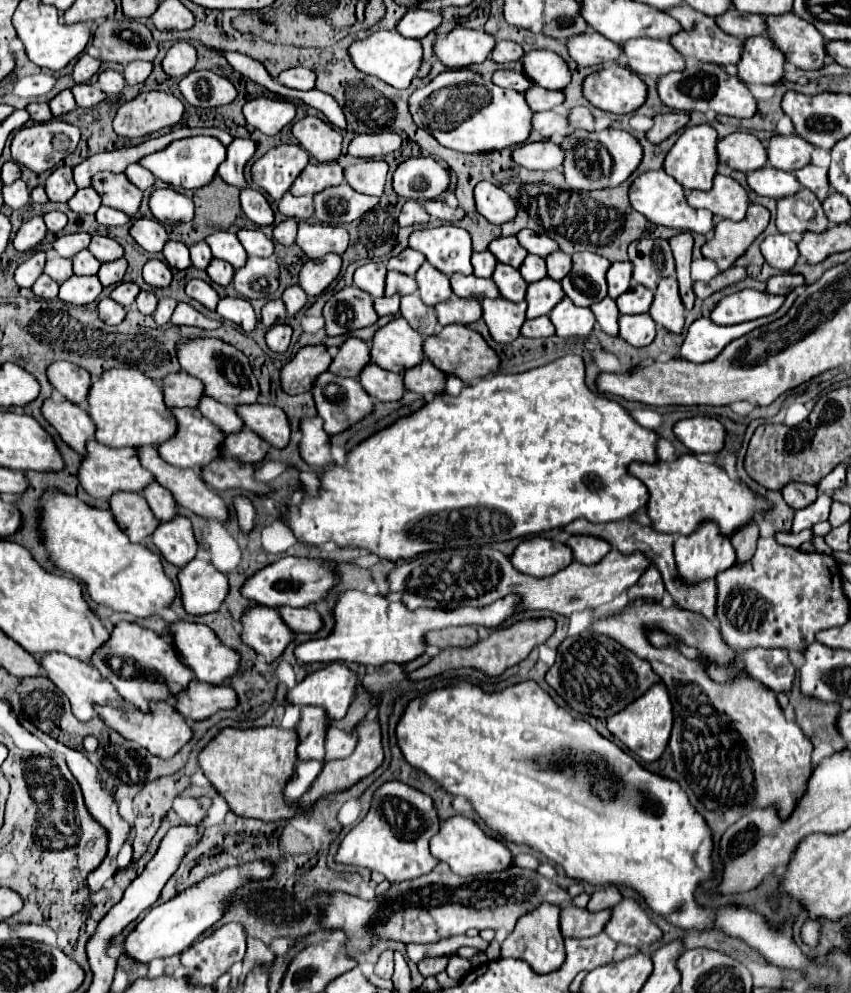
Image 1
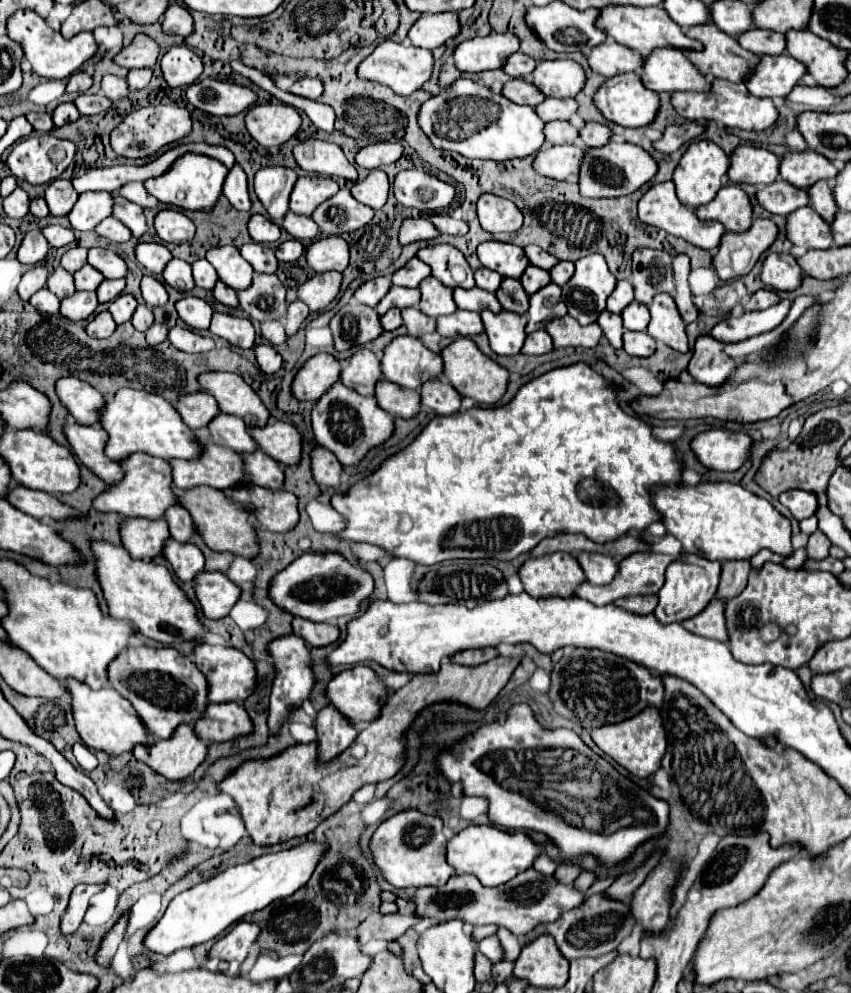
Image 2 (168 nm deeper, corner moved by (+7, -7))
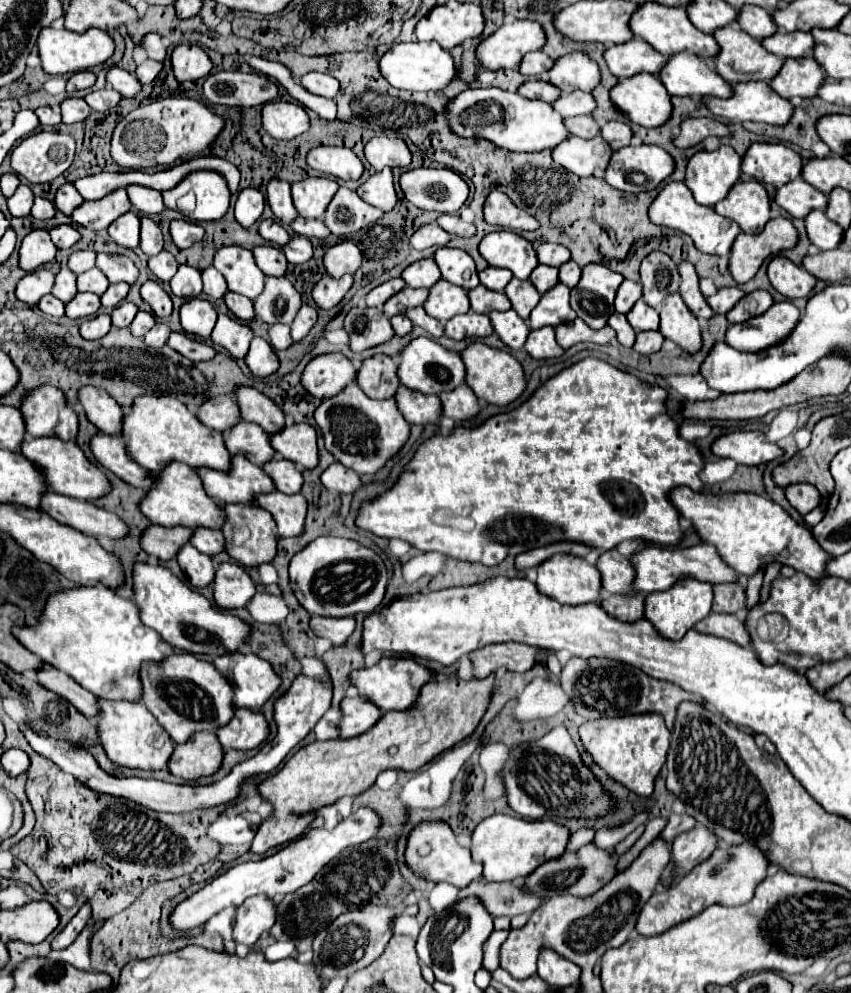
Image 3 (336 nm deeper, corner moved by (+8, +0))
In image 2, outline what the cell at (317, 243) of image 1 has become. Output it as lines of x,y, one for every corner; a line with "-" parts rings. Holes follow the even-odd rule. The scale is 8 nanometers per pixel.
338,236
316,240
312,246
308,246
306,260
314,272
330,272
330,270
344,272
350,260
348,244
344,238

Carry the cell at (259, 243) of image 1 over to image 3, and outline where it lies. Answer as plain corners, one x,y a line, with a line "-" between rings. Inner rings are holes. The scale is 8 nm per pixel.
259,245
257,249
253,249
253,257
257,267
265,273
265,275
273,275
273,277
281,277
287,271
287,259
283,255
281,249
271,247
271,245

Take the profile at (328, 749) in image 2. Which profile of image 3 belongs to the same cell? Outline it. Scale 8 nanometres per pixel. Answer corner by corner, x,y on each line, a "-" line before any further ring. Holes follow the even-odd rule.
345,697
341,701
341,715
343,719
339,723
339,733
343,739
349,739
371,729
383,713
377,711
377,707
367,699
363,701
361,697

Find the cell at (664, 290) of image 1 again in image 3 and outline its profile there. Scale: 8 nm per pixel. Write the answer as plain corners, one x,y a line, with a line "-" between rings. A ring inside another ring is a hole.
679,293
665,297
659,315
661,315
659,333
663,337
673,339
679,347
683,347
689,353
697,353
701,349
699,321
693,313
689,313

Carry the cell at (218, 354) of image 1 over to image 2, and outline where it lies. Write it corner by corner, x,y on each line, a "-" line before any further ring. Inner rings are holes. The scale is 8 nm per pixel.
208,372
206,376
202,376
202,388
218,400
218,406
224,414
242,418
248,428
268,424
268,408
238,374

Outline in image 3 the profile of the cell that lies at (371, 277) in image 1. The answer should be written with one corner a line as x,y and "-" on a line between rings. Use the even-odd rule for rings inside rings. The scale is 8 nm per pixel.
401,277
389,279
389,281
377,285
375,289
371,289
371,291
365,295
365,305
367,305
367,307
379,307
379,309
381,309
383,303
385,303
391,295
395,295
397,291
401,291
403,287
405,287
405,281
403,281

